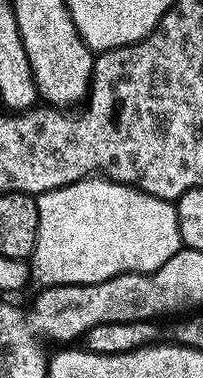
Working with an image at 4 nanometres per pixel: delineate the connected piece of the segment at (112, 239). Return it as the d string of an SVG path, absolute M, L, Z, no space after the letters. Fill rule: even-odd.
M88 176L71 185L49 190L36 198L38 205L37 245L29 264L31 281L40 288L59 284L95 284L125 272L156 271L182 248L174 204L155 198L133 186L102 176Z

